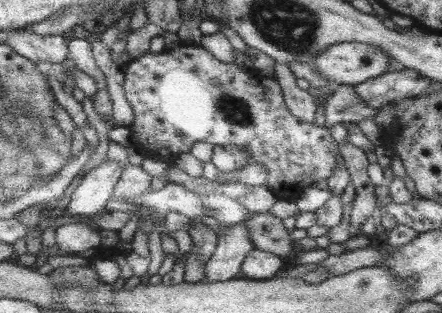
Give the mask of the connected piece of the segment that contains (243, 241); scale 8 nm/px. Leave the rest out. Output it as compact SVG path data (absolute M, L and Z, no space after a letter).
M202 216L198 220L211 226L219 237L215 253L204 266L206 278L202 282L222 282L236 277L240 273L243 259L255 248L248 235L247 225L240 222L223 228L218 220L210 216Z

